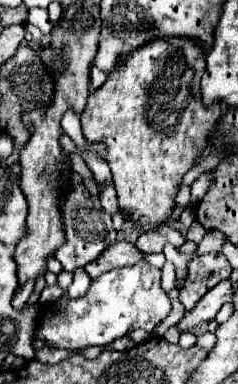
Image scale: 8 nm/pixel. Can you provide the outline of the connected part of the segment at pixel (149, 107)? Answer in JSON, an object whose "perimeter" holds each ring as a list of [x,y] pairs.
{"perimeter":[[[156,38],[156,40],[150,40],[146,44],[142,44],[140,48],[132,50],[118,66],[116,70],[112,70],[108,74],[108,80],[98,88],[94,90],[90,96],[88,96],[88,104],[86,104],[86,110],[82,112],[82,132],[84,132],[84,138],[88,142],[104,142],[108,146],[108,156],[106,156],[106,162],[110,164],[110,170],[112,170],[112,176],[114,176],[114,188],[118,192],[118,206],[126,212],[132,214],[132,218],[140,224],[140,226],[158,226],[162,224],[170,212],[174,210],[174,196],[178,192],[178,184],[182,180],[182,176],[194,166],[194,160],[204,152],[206,148],[206,140],[208,140],[208,134],[210,130],[214,128],[214,124],[218,122],[218,118],[222,116],[220,112],[220,102],[214,102],[210,106],[206,106],[202,102],[202,96],[200,96],[200,78],[204,74],[204,68],[206,68],[206,52],[202,48],[202,44],[198,40],[190,40],[190,38]]]}

